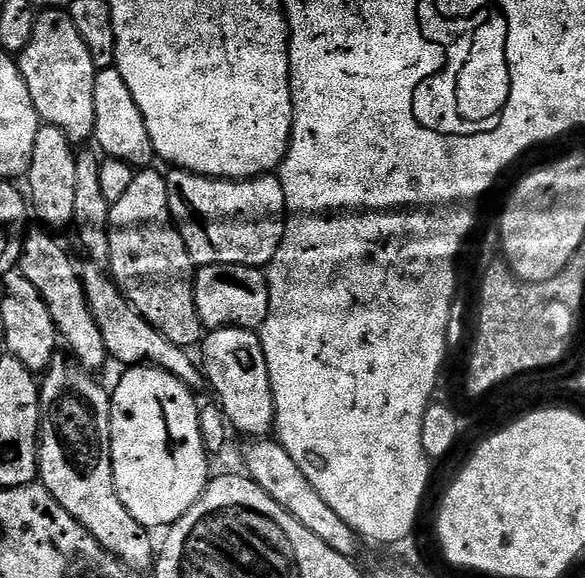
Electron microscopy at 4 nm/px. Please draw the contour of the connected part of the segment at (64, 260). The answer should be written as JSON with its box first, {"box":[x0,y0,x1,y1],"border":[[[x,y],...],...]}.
{"box":[18,227,109,371],"border":[[[36,227],[36,230],[25,232],[24,246],[20,252],[18,272],[42,295],[50,315],[54,319],[59,336],[69,345],[71,356],[80,362],[80,366],[89,371],[100,369],[104,361],[109,360],[106,343],[102,343],[102,331],[98,331],[98,323],[88,306],[84,288],[80,282],[78,265],[72,262],[72,257],[55,241],[51,232]]]}

